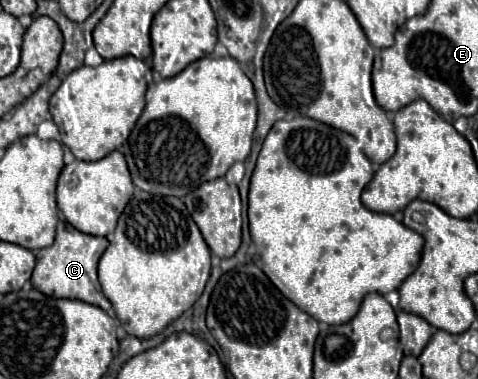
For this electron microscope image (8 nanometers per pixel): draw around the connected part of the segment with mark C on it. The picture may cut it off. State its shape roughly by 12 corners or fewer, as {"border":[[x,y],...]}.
{"border":[[59,221],[31,285],[109,311],[97,281],[107,237]]}

